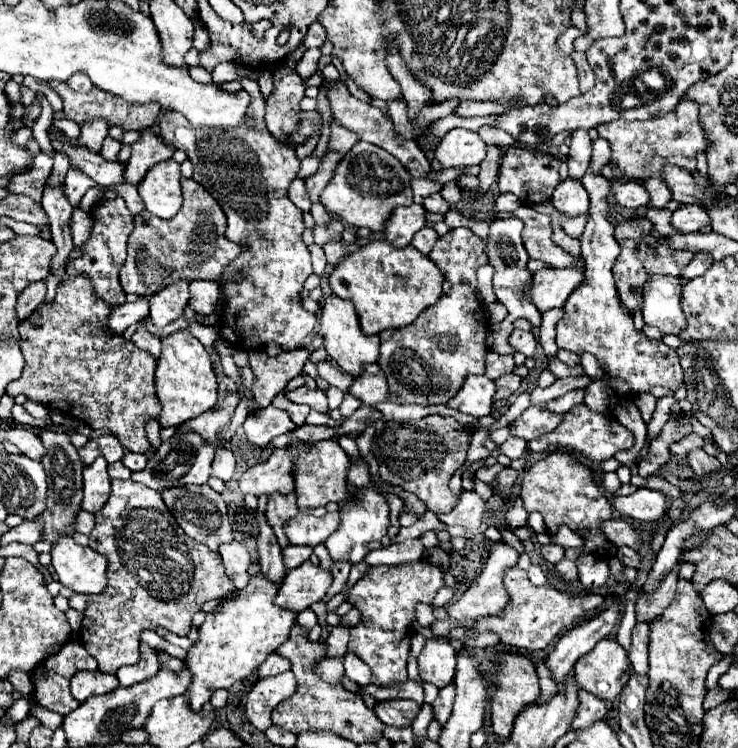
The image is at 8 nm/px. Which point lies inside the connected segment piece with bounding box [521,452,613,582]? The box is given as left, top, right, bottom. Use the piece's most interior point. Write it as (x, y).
(563, 490)

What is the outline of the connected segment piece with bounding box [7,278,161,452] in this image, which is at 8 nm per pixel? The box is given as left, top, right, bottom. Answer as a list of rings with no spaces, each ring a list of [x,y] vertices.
[[[67,278],[59,284],[57,296],[51,304],[39,306],[31,318],[25,318],[19,324],[21,334],[21,352],[25,356],[25,368],[21,378],[13,380],[7,386],[9,396],[25,394],[33,402],[45,404],[49,408],[65,410],[69,418],[77,418],[85,422],[89,428],[109,428],[117,434],[123,448],[129,452],[147,452],[151,442],[145,436],[145,420],[157,418],[161,404],[155,394],[155,366],[157,360],[151,358],[147,352],[139,350],[133,342],[125,342],[123,336],[111,334],[107,330],[107,314],[111,308],[103,306],[99,298],[95,298],[91,290],[91,282],[87,278]]]

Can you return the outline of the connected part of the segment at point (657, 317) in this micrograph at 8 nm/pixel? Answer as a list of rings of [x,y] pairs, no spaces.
[[[651,276],[643,286],[643,318],[657,326],[663,334],[679,334],[685,330],[685,314],[681,310],[681,280],[675,276]]]

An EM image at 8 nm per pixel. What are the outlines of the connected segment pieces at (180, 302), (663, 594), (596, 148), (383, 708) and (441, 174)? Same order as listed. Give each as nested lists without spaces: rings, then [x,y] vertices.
[[[175,282],[175,286],[167,286],[167,290],[161,290],[159,294],[151,296],[149,304],[151,304],[149,318],[157,328],[163,328],[169,322],[183,316],[183,310],[189,304],[189,284]]]
[[[675,566],[675,568],[667,574],[667,578],[661,582],[659,590],[657,590],[653,596],[645,598],[643,594],[639,594],[637,608],[635,608],[635,610],[637,610],[637,620],[639,620],[639,622],[647,622],[647,620],[659,616],[661,610],[673,600],[675,588],[677,588],[677,578],[679,578],[677,568],[679,568],[679,566]]]
[[[597,138],[593,142],[593,158],[591,158],[591,170],[595,174],[601,172],[603,166],[607,166],[611,162],[611,148],[609,142],[605,138]]]
[[[383,700],[375,704],[373,712],[387,726],[405,726],[413,722],[419,706],[413,700]]]
[[[459,167],[442,169],[439,172],[432,170],[426,178],[435,182],[445,184],[449,181],[455,181],[459,176],[463,175],[464,173],[464,170]]]

